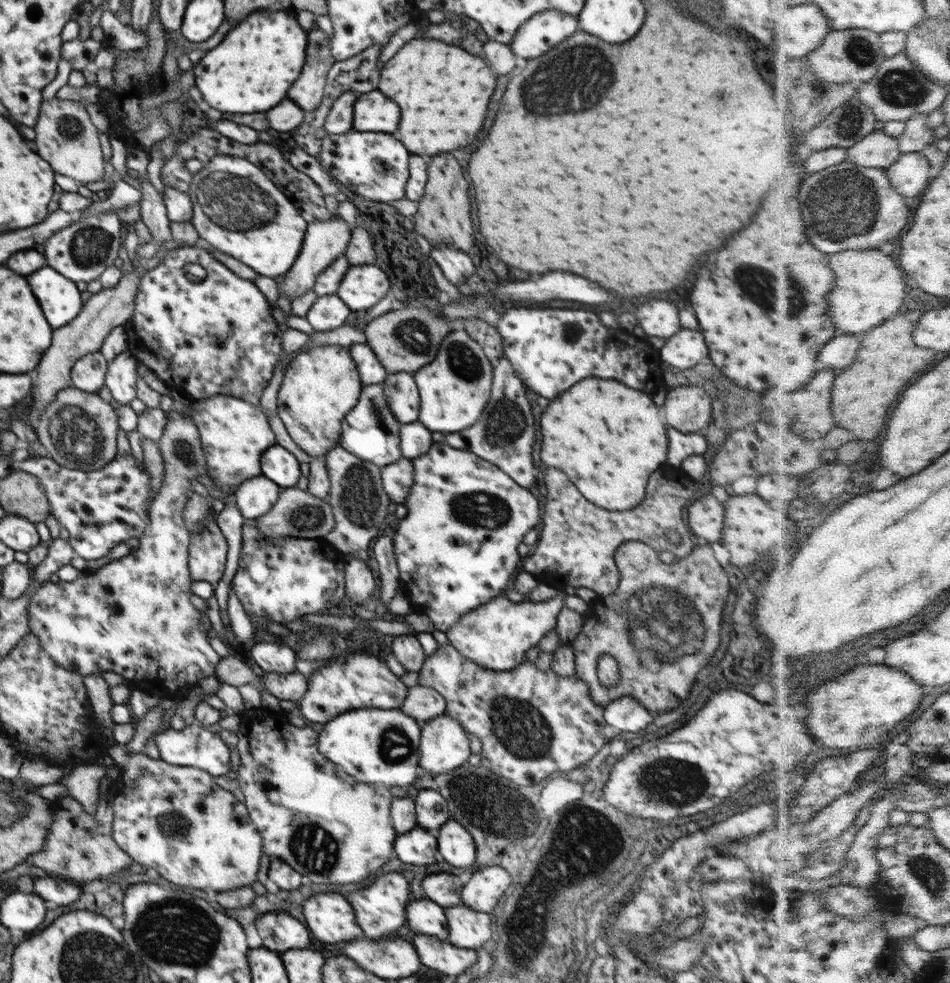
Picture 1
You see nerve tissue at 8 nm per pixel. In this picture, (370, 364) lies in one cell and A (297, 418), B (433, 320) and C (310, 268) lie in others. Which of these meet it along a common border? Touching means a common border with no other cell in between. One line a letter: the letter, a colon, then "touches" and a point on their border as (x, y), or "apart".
A: touches (355, 365)
B: touches (377, 357)
C: apart

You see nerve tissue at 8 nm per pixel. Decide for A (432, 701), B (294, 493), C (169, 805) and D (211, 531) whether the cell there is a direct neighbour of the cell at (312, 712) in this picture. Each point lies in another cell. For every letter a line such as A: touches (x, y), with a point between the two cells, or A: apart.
A: touches (404, 698)
B: apart
C: apart
D: apart

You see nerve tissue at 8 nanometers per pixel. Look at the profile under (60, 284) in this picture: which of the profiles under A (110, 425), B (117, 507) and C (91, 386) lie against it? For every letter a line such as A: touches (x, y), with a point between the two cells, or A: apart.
A: apart
B: apart
C: apart

